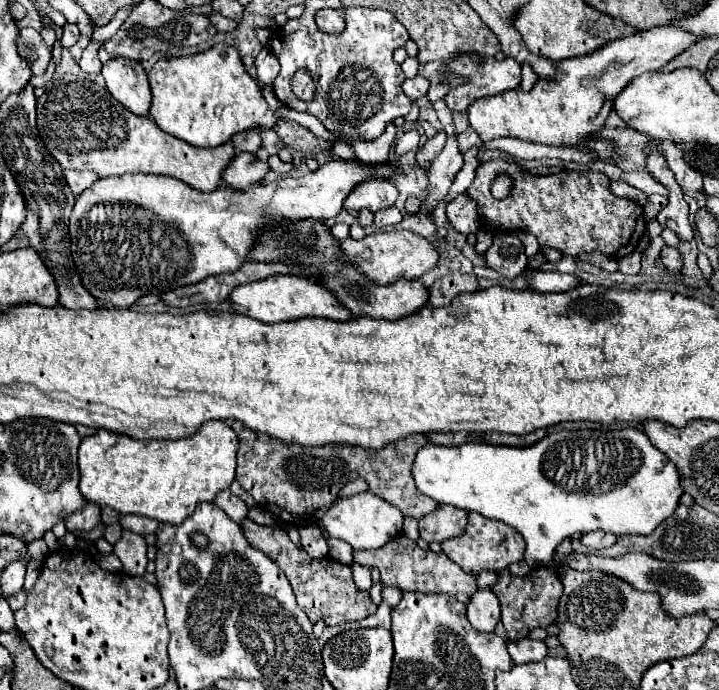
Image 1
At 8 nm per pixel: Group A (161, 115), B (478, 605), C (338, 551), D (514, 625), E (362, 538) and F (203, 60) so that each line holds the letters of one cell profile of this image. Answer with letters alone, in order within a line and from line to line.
A F
B
C
D
E

